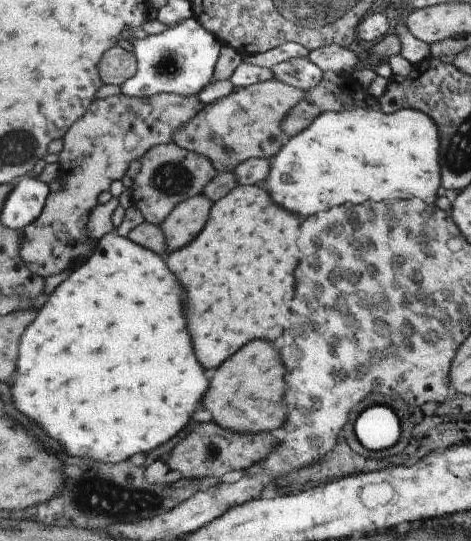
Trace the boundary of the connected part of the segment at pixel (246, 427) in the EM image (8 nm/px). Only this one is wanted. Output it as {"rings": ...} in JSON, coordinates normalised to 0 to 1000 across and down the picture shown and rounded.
{"rings":[[[531,628],[514,651],[501,651],[471,680],[459,680],[450,702],[454,710],[446,710],[446,732],[437,732],[433,750],[461,786],[503,800],[535,802],[599,791],[609,773],[601,745],[605,677],[575,630]]]}

